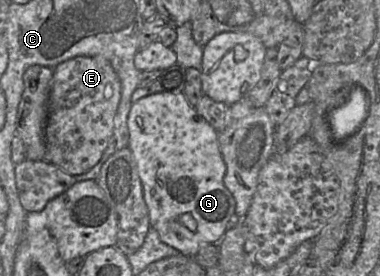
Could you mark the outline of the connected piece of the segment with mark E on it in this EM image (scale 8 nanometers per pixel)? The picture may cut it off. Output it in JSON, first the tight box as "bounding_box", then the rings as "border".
{"bounding_box":[44,56,120,176],"border":[[[77,56],[55,66],[44,133],[44,160],[72,176],[94,167],[110,141],[120,98],[120,79],[111,64],[101,56]]]}

